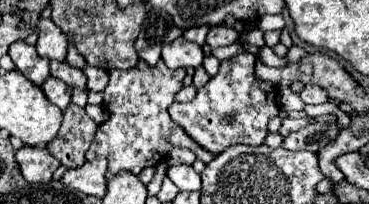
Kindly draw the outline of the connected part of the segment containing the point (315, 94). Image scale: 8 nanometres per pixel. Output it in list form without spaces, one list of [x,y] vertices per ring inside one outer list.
[[[305,86],[301,92],[301,98],[305,104],[323,104],[329,100],[327,92],[321,86]]]

